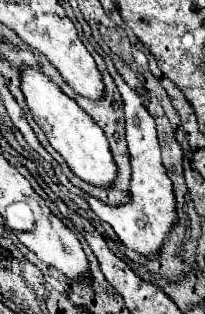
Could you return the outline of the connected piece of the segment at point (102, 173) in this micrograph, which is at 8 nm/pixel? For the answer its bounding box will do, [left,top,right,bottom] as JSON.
[21,69,117,189]

